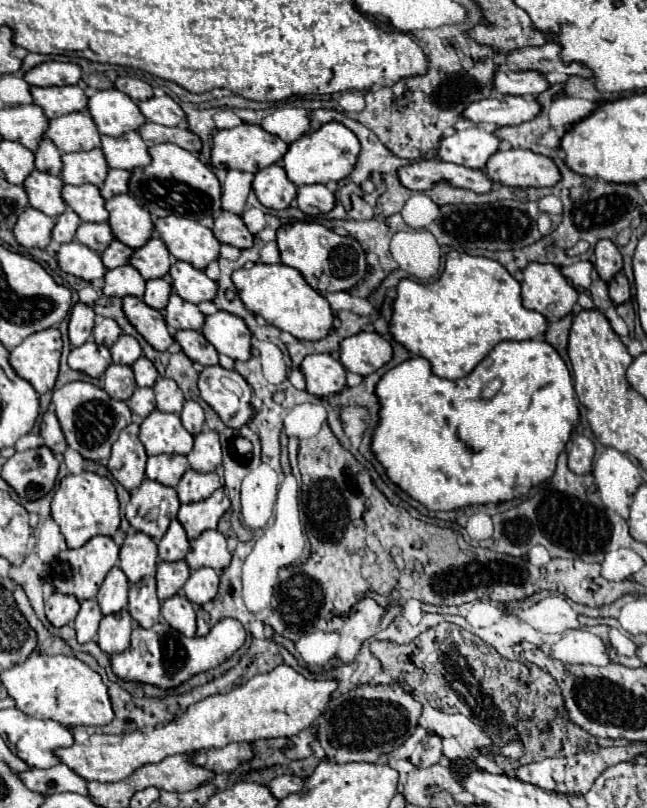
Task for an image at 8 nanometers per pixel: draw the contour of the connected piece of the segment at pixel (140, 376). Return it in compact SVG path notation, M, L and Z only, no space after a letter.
M141 356L141 358L133 364L133 372L135 372L135 382L137 382L137 386L143 386L143 388L151 388L151 386L157 382L157 378L159 378L157 370L153 368L153 364L151 364L145 356Z

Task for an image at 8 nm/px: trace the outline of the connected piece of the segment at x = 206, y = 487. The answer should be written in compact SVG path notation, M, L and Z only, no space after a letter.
M187 470L175 490L177 490L177 496L179 496L181 504L191 504L191 502L205 500L217 488L221 488L221 480L215 472L203 474L203 472Z

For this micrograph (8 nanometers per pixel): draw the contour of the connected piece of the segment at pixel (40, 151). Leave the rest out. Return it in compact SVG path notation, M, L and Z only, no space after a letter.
M43 138L41 144L35 150L35 170L59 176L61 168L63 168L63 164L61 164L61 152L57 150L57 146L51 140Z

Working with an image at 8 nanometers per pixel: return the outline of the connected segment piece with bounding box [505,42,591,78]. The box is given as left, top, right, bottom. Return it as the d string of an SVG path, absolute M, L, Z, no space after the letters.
M547 42L543 46L525 46L505 56L507 64L515 64L519 70L535 70L541 74L547 72L563 72L567 76L583 76L589 78L591 72L585 70L581 64L573 62L571 66L563 66L559 56L559 46L553 42Z

